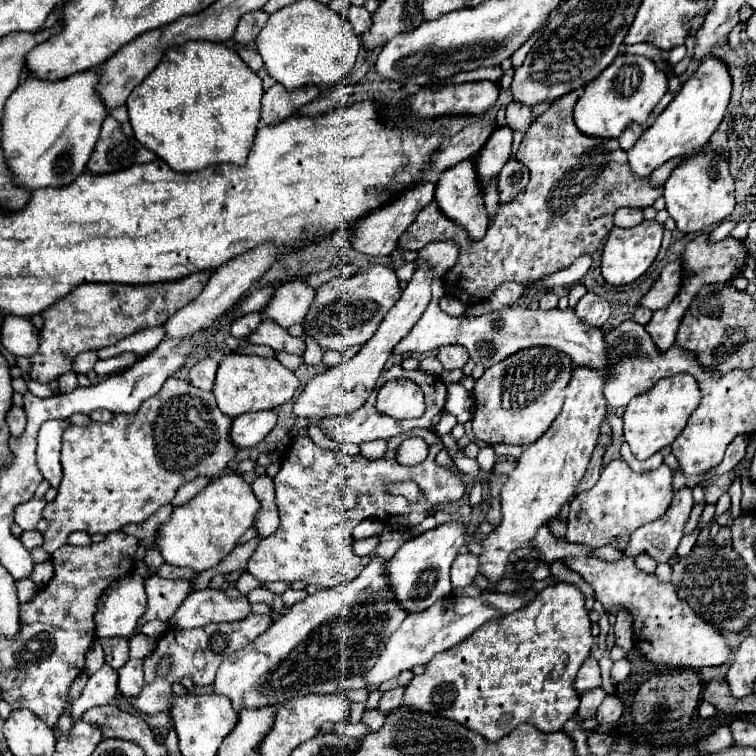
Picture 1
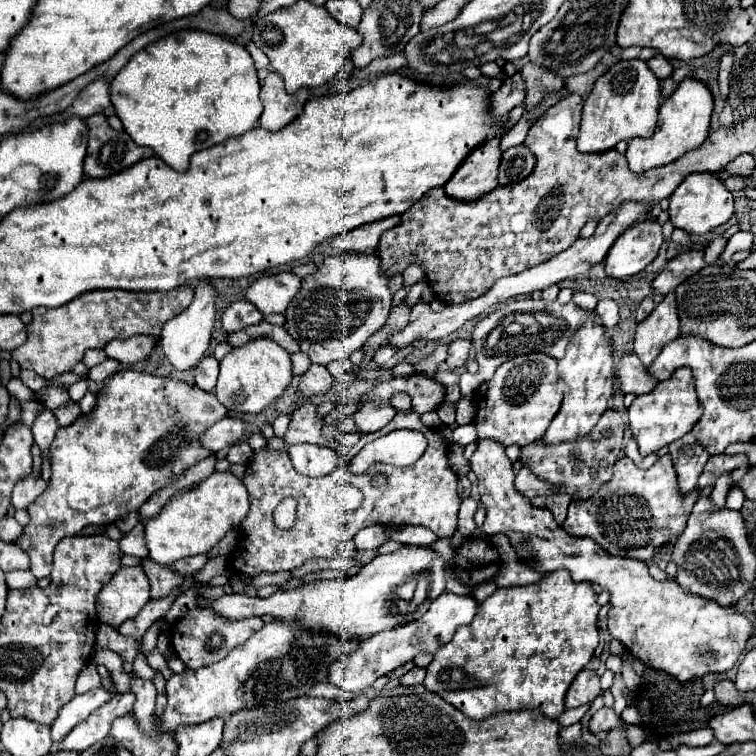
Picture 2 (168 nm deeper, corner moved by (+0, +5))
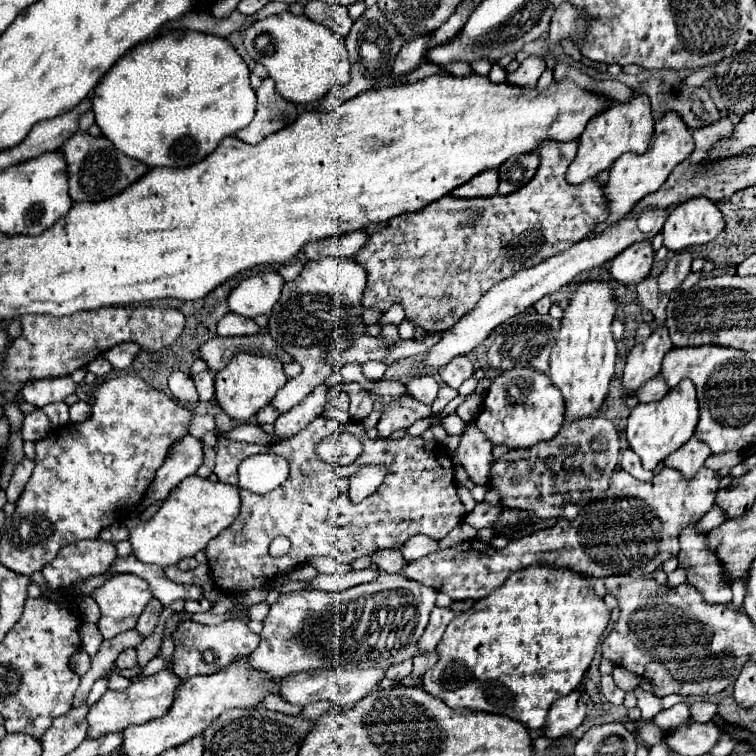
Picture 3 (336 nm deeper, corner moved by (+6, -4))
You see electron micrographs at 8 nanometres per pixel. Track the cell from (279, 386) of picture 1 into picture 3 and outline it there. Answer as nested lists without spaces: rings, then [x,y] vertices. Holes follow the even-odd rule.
[[[236,354],[228,366],[216,374],[216,398],[220,408],[238,422],[248,422],[260,408],[264,408],[274,394],[286,384],[284,366],[276,358],[256,354]]]

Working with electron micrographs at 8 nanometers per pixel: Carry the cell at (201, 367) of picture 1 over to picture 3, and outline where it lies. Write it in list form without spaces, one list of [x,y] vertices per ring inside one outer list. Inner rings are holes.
[[[204,370],[204,372],[196,374],[192,380],[196,384],[200,400],[204,400],[204,402],[212,400],[212,396],[214,396],[214,374],[208,372],[208,370]]]

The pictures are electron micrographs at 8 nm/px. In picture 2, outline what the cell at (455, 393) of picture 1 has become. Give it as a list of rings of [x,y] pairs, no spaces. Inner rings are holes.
[[[462,397],[458,407],[456,407],[456,423],[466,425],[474,421],[474,399],[472,397]]]

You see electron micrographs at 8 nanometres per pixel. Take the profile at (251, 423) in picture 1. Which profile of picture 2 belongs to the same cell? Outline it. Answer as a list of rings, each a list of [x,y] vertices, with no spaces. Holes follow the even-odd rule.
[[[224,417],[218,423],[214,423],[204,435],[202,445],[210,451],[220,451],[224,447],[232,447],[246,435],[246,423],[242,419]]]

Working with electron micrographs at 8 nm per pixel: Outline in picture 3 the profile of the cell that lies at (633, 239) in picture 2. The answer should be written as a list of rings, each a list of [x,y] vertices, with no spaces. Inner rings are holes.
[[[650,242],[628,246],[610,262],[610,276],[620,284],[640,284],[652,268],[654,250]]]

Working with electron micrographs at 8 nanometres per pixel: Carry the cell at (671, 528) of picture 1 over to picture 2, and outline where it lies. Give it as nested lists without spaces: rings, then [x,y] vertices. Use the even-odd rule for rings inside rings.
[[[688,433],[686,437],[670,443],[670,455],[676,467],[680,493],[688,495],[696,487],[696,481],[708,461],[708,453],[702,449],[696,437]]]

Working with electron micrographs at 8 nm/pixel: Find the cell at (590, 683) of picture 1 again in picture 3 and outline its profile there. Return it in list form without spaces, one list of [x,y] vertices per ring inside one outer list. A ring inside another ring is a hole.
[[[578,690],[556,700],[552,704],[552,708],[548,710],[548,720],[542,728],[542,734],[546,738],[556,740],[556,738],[576,730],[582,724],[582,720],[586,718],[586,710],[588,710],[588,706]]]

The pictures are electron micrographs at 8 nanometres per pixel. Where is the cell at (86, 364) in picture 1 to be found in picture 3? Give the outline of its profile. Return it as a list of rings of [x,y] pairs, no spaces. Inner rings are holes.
[[[98,356],[92,364],[88,364],[88,372],[92,372],[94,376],[106,376],[112,372],[112,366],[102,356]]]

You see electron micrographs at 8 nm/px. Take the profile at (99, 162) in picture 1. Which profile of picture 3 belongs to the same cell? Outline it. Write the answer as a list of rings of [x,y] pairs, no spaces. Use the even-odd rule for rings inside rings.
[[[74,132],[58,150],[66,160],[66,172],[68,172],[68,186],[70,186],[70,198],[72,202],[102,202],[108,200],[122,190],[126,190],[130,184],[140,180],[148,166],[124,156],[118,148],[112,146],[112,142],[104,136],[92,138],[88,132]]]

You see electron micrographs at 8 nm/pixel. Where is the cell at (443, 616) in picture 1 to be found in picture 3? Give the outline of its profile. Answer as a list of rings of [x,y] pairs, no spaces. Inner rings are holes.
[[[348,666],[344,670],[310,670],[310,672],[300,672],[300,674],[282,678],[278,694],[284,702],[296,704],[296,706],[308,706],[318,700],[328,700],[336,706],[350,708],[358,700],[362,700],[362,696],[370,694],[370,690],[376,686],[380,678],[384,678],[384,674],[386,674],[386,668],[380,668],[380,666],[372,666],[372,668]]]

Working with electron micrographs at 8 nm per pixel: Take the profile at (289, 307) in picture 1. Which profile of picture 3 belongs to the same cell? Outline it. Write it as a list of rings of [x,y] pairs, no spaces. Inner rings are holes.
[[[258,272],[242,278],[238,286],[228,294],[228,308],[234,314],[256,318],[270,314],[274,304],[280,300],[284,278],[278,272]]]

